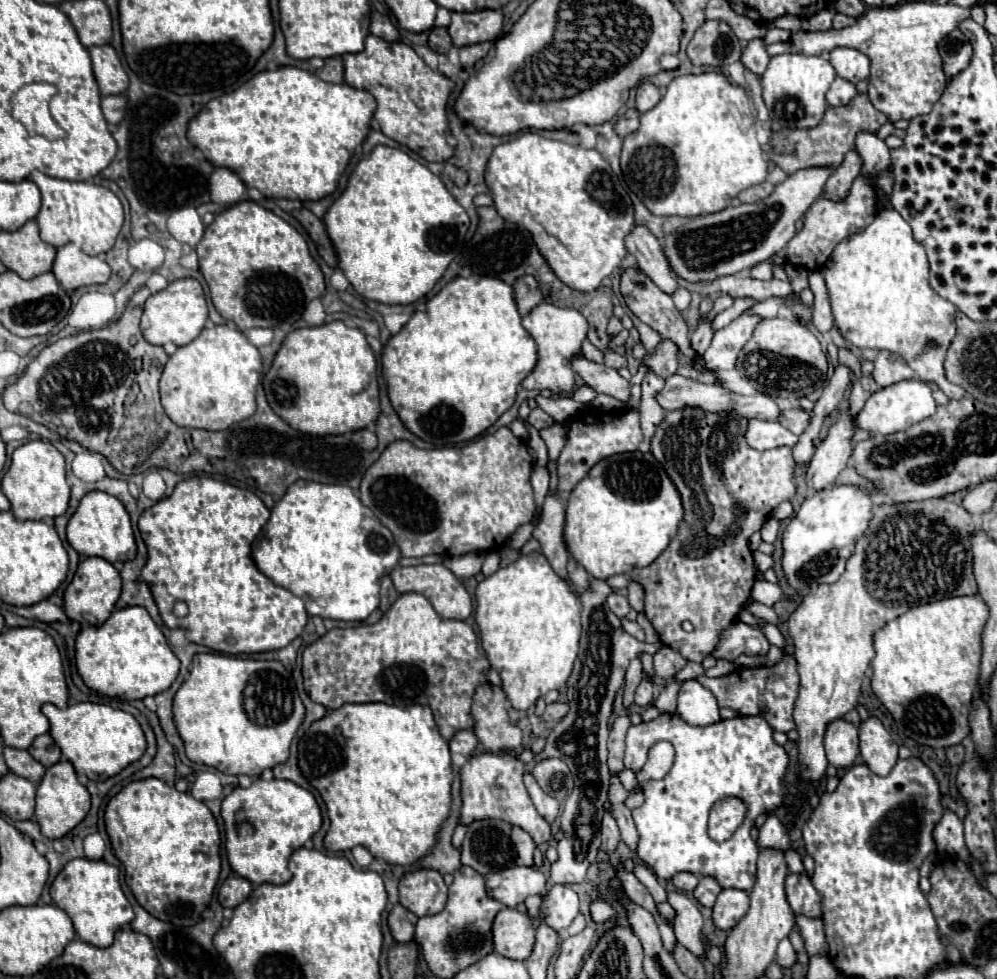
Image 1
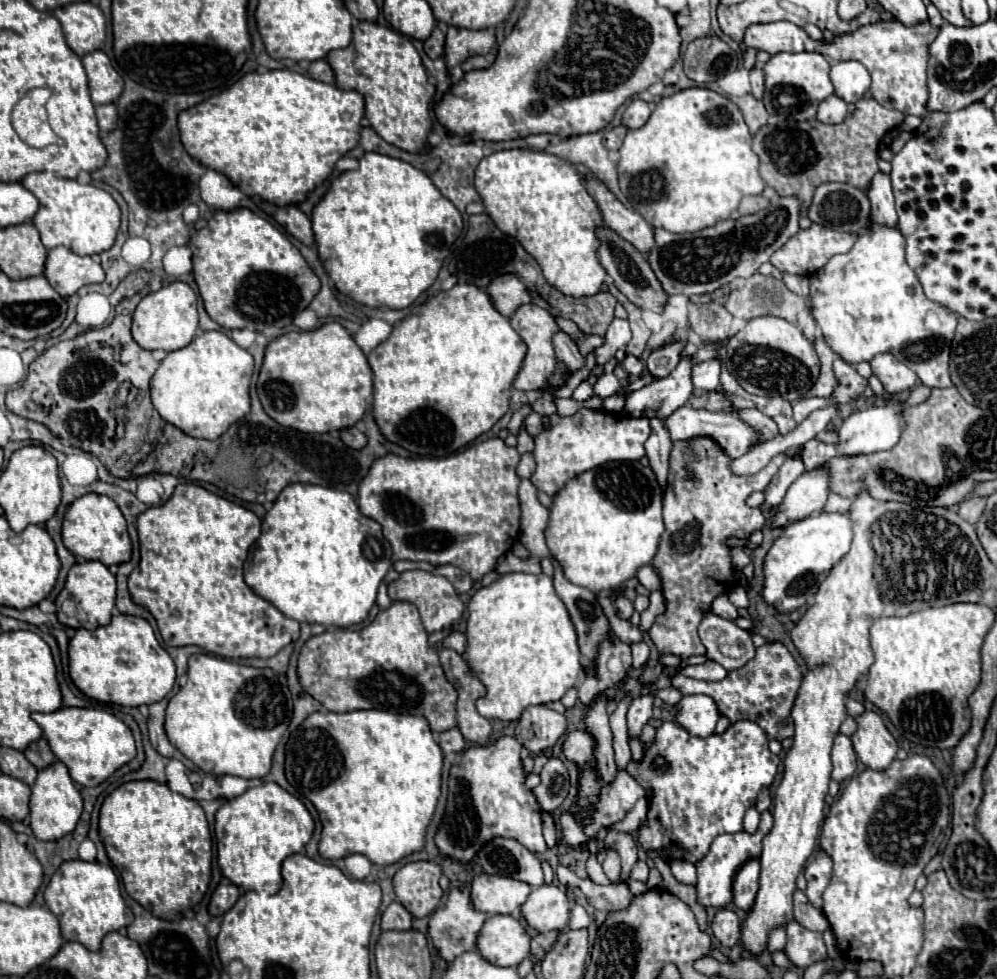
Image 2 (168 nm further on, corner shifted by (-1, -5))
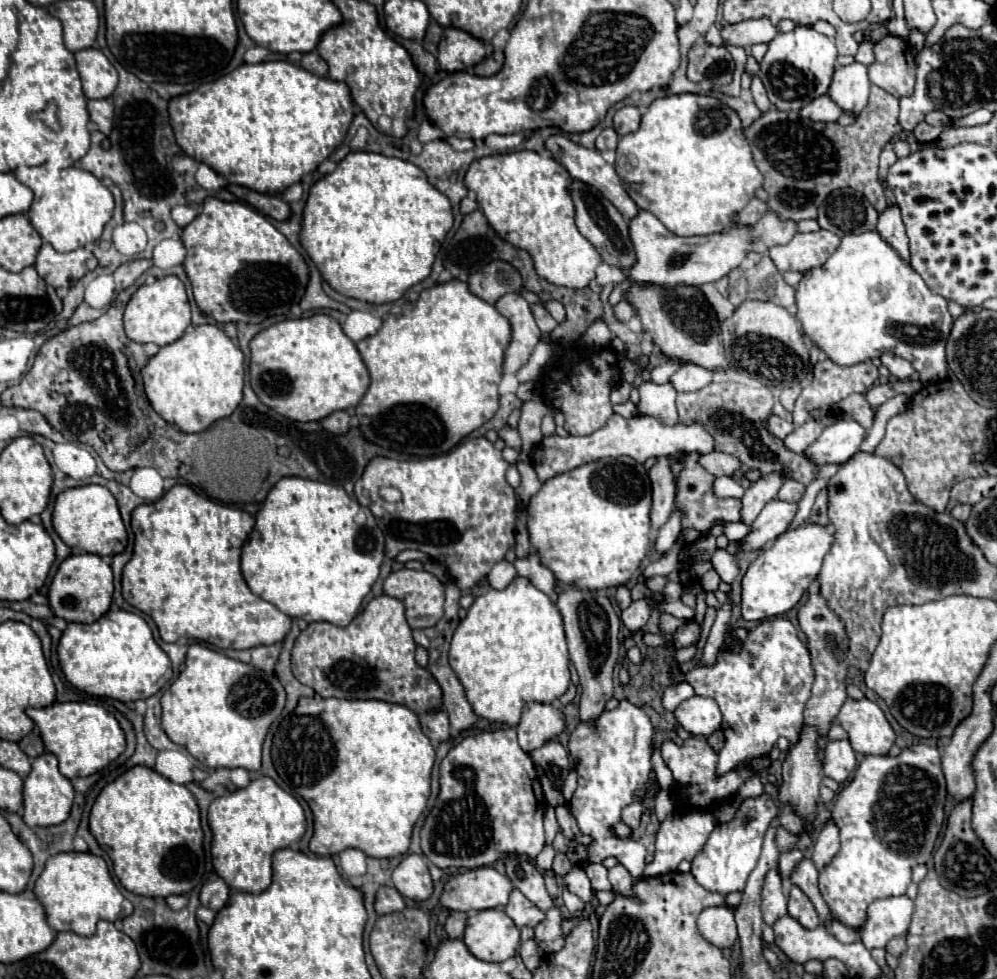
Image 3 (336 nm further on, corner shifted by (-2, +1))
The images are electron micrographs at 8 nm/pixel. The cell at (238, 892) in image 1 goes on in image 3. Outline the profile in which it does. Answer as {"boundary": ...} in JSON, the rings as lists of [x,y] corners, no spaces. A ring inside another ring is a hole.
{"boundary":[[[213,879],[213,881],[207,881],[203,887],[201,887],[201,893],[199,893],[199,901],[203,907],[209,907],[211,911],[219,911],[225,907],[229,899],[229,887],[223,879]]]}

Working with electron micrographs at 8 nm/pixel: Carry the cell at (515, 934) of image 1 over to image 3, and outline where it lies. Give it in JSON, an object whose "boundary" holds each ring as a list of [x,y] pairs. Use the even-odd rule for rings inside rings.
{"boundary":[[[485,909],[467,919],[463,943],[481,961],[501,963],[515,955],[521,939],[519,927],[503,909]]]}

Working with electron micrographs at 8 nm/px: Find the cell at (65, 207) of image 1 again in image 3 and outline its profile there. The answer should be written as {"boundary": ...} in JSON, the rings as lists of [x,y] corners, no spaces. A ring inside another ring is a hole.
{"boundary":[[[51,165],[17,167],[13,173],[23,185],[27,185],[35,193],[27,217],[35,231],[41,235],[41,239],[51,243],[55,251],[75,251],[101,237],[105,223],[113,215],[115,203],[111,191],[93,173],[77,167],[57,169]]]}

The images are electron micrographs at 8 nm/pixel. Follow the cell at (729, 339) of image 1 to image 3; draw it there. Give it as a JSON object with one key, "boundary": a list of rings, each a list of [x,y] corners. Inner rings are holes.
{"boundary":[[[681,365],[669,379],[669,383],[675,387],[675,391],[679,393],[691,393],[691,391],[697,391],[701,387],[705,387],[707,383],[711,383],[713,375],[699,367],[699,365]]]}

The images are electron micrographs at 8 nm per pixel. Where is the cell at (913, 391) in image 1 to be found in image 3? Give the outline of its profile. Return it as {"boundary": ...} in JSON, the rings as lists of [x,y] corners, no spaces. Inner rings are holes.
{"boundary":[[[839,417],[835,423],[827,425],[819,439],[803,451],[811,463],[829,465],[829,463],[843,463],[847,461],[863,443],[865,429],[851,417]]]}

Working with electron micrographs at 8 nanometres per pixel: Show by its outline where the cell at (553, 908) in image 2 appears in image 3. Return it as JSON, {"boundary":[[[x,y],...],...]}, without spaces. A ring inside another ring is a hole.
{"boundary":[[[513,889],[509,895],[509,903],[505,907],[505,913],[513,919],[513,923],[517,927],[535,927],[537,923],[541,923],[545,919],[545,913],[541,909],[537,909],[521,891]]]}

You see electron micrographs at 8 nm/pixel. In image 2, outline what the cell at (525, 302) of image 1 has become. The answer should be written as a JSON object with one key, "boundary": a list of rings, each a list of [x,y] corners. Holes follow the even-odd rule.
{"boundary":[[[502,275],[502,277],[494,279],[492,285],[488,287],[488,293],[494,301],[494,307],[504,317],[512,317],[518,307],[532,303],[532,297],[530,297],[526,285],[522,283],[520,277],[514,277],[514,275]]]}

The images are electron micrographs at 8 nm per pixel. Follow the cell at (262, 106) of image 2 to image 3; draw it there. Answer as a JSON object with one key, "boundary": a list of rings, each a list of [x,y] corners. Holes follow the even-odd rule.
{"boundary":[[[289,61],[239,65],[235,71],[199,85],[195,91],[169,101],[169,123],[177,145],[195,161],[207,163],[227,183],[249,187],[257,193],[283,193],[303,175],[313,173],[345,139],[355,105],[349,87],[327,77],[317,77]]]}

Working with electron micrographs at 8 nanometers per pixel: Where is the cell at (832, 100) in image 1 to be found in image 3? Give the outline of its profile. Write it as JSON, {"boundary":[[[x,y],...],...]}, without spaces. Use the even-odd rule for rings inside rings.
{"boundary":[[[819,97],[819,99],[813,99],[807,107],[803,107],[801,111],[801,117],[805,119],[811,119],[811,121],[823,121],[823,123],[831,123],[831,121],[837,121],[841,117],[841,109],[827,97]]]}

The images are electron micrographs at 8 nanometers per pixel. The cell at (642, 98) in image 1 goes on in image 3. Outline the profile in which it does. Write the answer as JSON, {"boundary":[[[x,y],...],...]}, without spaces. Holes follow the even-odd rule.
{"boundary":[[[621,107],[615,113],[615,131],[619,137],[637,131],[639,123],[641,123],[641,111],[637,107]]]}

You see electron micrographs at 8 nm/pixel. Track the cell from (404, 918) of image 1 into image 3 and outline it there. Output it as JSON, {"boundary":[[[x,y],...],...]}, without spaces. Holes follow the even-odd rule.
{"boundary":[[[383,885],[377,889],[375,895],[375,911],[377,915],[387,915],[387,913],[395,913],[395,911],[403,911],[405,903],[403,897],[399,895],[399,891],[391,885]]]}

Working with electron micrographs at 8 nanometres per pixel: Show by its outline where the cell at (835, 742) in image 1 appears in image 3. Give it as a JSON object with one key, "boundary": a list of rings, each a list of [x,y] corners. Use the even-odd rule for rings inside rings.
{"boundary":[[[847,739],[843,741],[829,741],[825,747],[825,765],[823,773],[837,783],[845,783],[857,767],[855,751]]]}

